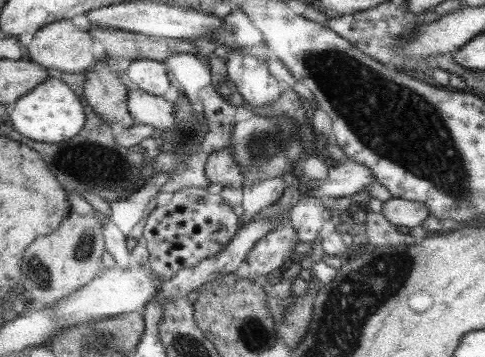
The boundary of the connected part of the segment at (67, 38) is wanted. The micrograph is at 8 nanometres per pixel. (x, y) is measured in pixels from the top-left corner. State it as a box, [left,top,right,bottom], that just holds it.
[27,20,95,73]

